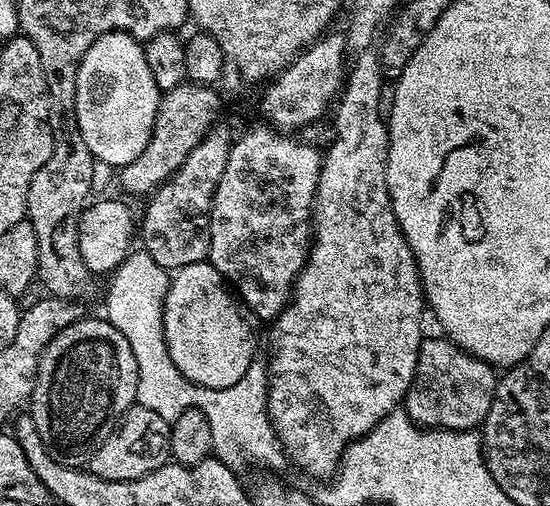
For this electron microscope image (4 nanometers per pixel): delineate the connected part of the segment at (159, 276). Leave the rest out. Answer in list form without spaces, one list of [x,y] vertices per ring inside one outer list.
[[[143,251],[129,253],[124,264],[111,274],[108,294],[104,297],[106,320],[118,327],[134,351],[138,363],[137,402],[150,411],[158,411],[162,419],[174,422],[187,409],[200,409],[212,428],[212,452],[235,470],[246,461],[261,465],[264,471],[276,471],[286,465],[286,454],[276,438],[276,428],[268,418],[268,366],[257,359],[246,367],[246,375],[225,389],[207,389],[187,381],[174,367],[166,351],[164,338],[164,300],[170,280],[169,270],[158,267],[154,259]]]

